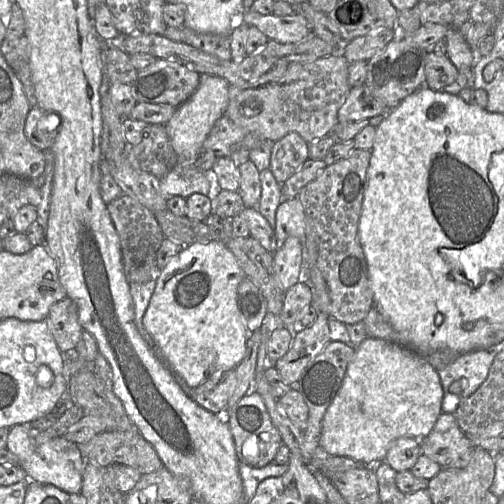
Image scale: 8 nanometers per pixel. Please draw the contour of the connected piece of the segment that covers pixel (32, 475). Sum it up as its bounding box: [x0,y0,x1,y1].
[6,425,85,493]

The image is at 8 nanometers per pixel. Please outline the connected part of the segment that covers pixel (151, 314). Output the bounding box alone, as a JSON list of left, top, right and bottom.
[142,241,249,389]

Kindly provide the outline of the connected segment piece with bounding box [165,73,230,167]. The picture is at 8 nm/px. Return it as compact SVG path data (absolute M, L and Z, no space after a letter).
M200 74L200 83L193 95L181 104L165 124L170 143L178 155L180 167L194 167L203 151L203 143L215 122L220 119L229 103L229 82L212 74Z

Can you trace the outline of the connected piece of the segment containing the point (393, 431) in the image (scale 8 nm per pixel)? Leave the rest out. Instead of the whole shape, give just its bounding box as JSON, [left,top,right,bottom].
[319,338,443,470]

